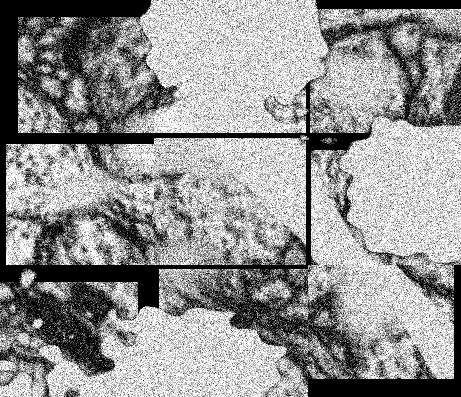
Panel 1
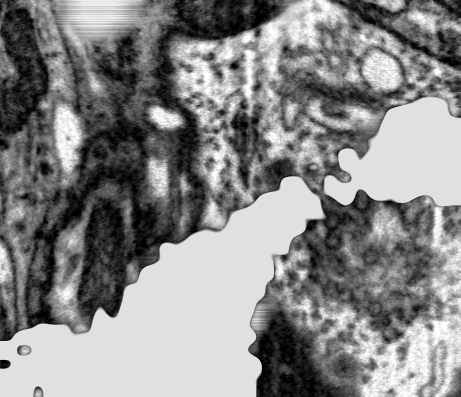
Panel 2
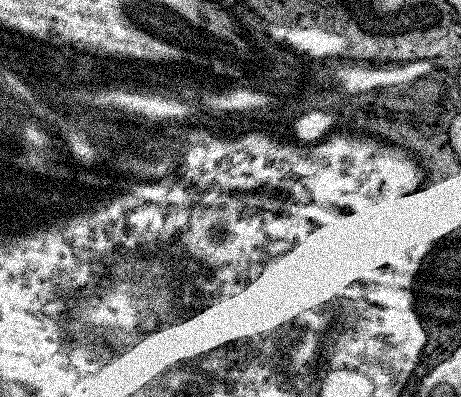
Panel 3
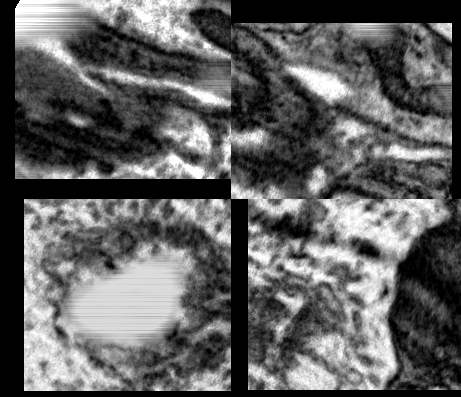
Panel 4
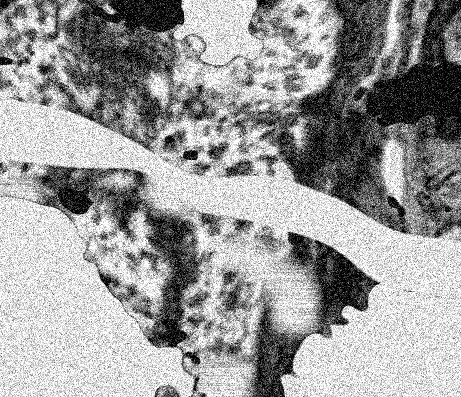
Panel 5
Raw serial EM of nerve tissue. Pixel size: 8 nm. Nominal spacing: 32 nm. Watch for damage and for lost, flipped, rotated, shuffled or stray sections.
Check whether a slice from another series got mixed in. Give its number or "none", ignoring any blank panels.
1

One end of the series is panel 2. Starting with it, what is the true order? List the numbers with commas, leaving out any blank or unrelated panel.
2, 3, 4, 5

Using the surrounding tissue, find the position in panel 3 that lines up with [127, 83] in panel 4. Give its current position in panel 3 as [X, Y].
[72, 104]

